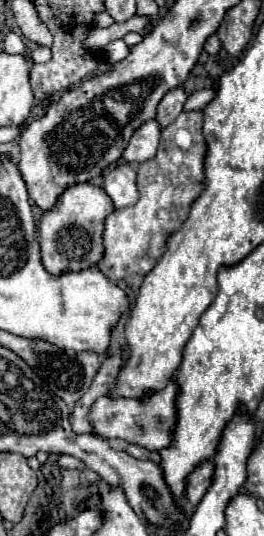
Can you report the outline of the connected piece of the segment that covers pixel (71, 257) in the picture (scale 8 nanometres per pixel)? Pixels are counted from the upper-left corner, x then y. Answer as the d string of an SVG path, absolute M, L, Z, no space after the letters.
M81 183L65 189L55 207L45 211L39 223L39 243L45 269L53 275L61 275L65 271L95 267L95 263L103 257L103 221L109 213L113 213L113 209L115 207L109 201L109 195L101 187Z

